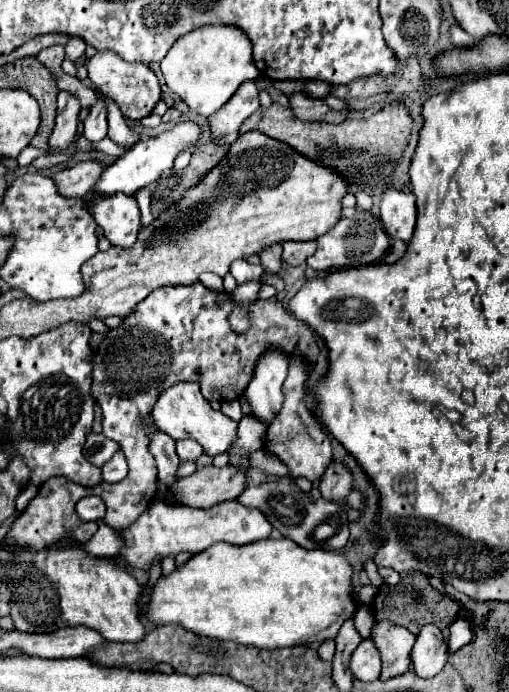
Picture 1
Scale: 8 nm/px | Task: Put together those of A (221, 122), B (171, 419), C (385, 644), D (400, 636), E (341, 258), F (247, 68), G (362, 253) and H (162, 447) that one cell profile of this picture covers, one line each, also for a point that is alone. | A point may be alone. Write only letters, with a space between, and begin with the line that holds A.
A
B
C D
E G
F
H

